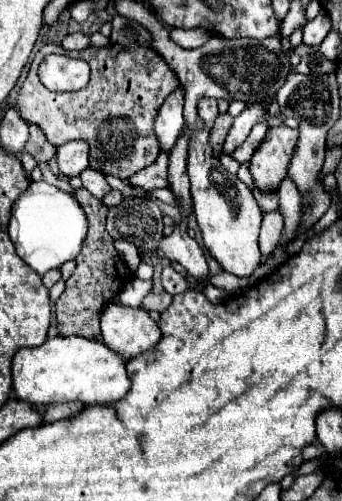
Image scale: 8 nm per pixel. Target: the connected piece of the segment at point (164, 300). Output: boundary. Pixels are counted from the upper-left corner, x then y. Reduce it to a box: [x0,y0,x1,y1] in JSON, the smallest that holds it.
[142,293,172,313]

